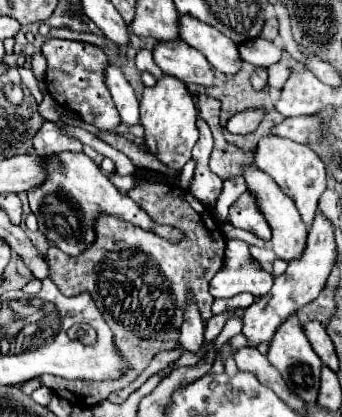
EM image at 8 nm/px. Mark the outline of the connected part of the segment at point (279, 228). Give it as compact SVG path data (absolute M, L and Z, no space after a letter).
M255 164L243 166L243 178L247 182L249 194L253 194L255 204L259 206L261 214L267 218L267 224L271 226L273 252L283 260L299 258L303 248L305 248L305 242L307 242L307 226L301 220L301 214L295 210L295 204L291 202L291 198L287 198L287 194L283 194L279 190L279 186L275 186L275 182L271 182L271 178L263 170L259 170Z

